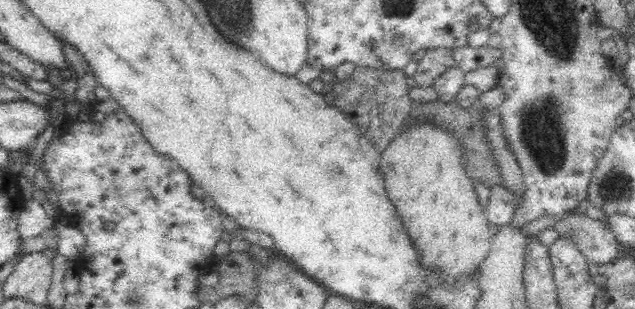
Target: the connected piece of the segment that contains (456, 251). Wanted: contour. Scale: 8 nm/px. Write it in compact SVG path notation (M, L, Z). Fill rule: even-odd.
M431 121L404 125L380 153L380 167L385 179L385 189L393 205L397 207L403 223L407 225L411 237L421 247L419 251L425 265L439 265L447 279L455 279L459 275L479 270L480 263L489 253L492 233L489 230L486 210L477 200L476 181L469 176L465 168L461 140L453 132Z

